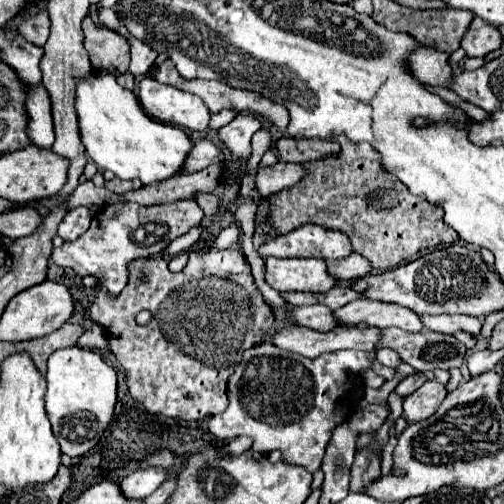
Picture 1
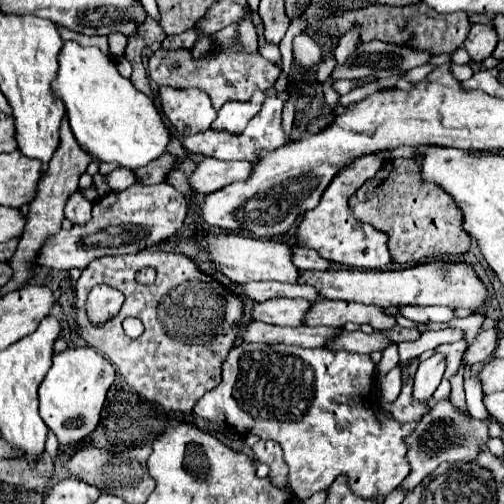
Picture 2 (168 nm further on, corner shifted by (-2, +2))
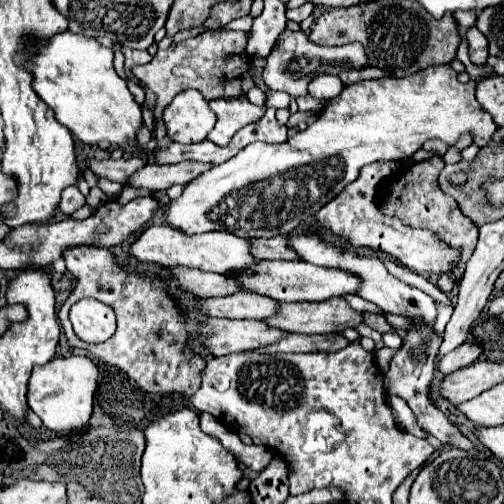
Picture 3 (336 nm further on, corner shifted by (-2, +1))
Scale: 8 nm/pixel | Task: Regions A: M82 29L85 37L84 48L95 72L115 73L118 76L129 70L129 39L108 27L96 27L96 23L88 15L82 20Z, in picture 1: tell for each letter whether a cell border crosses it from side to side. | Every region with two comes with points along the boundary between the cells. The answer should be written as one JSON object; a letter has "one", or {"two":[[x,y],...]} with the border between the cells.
{"A":"one"}

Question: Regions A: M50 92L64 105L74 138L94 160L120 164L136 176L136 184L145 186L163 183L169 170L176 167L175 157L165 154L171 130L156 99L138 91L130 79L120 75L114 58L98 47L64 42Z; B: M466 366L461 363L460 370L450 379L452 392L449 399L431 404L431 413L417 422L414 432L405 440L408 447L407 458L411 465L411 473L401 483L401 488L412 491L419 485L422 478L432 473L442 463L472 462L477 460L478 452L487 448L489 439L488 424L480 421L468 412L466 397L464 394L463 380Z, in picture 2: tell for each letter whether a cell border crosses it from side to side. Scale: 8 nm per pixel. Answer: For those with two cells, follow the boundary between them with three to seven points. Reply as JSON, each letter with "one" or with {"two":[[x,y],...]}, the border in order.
{"A":{"two":[[164,154],[160,154],[146,164],[130,169]]},"B":{"two":[[449,399],[454,407],[468,413]]}}

